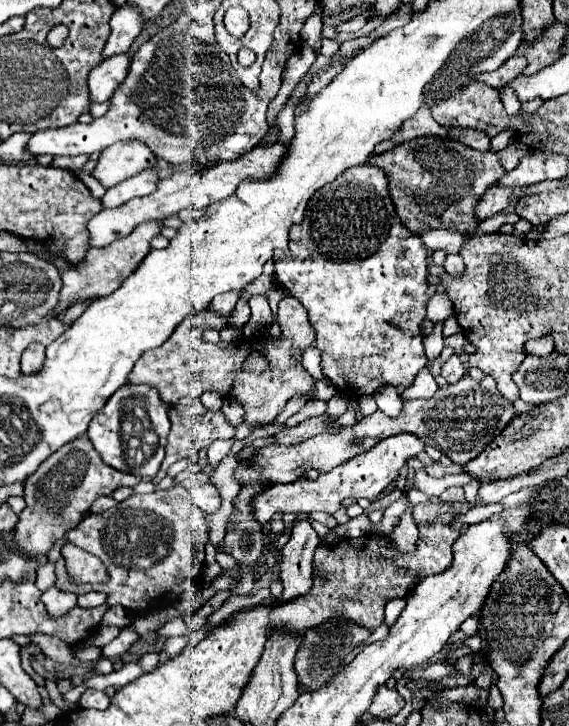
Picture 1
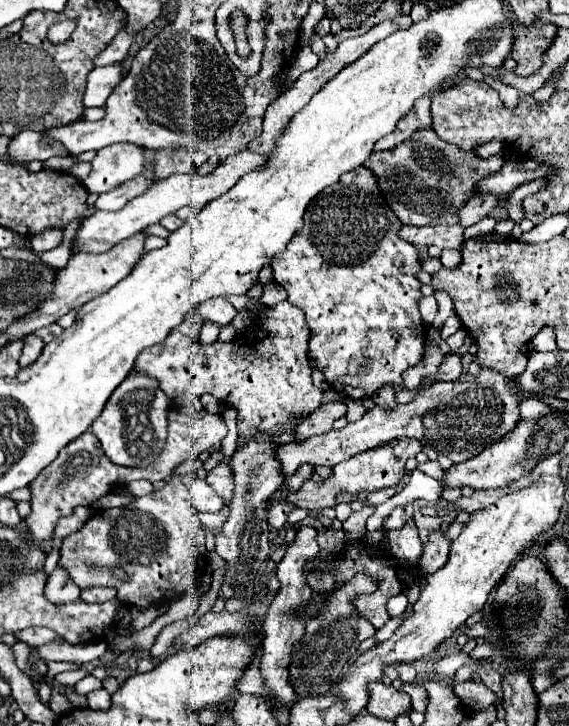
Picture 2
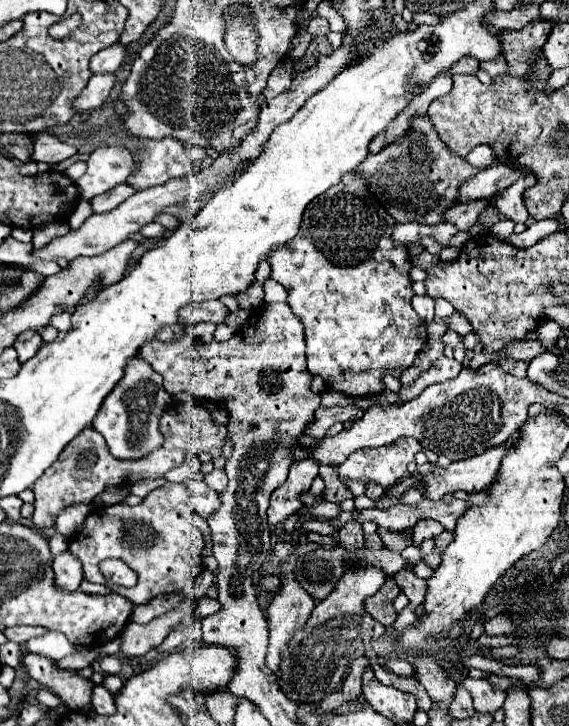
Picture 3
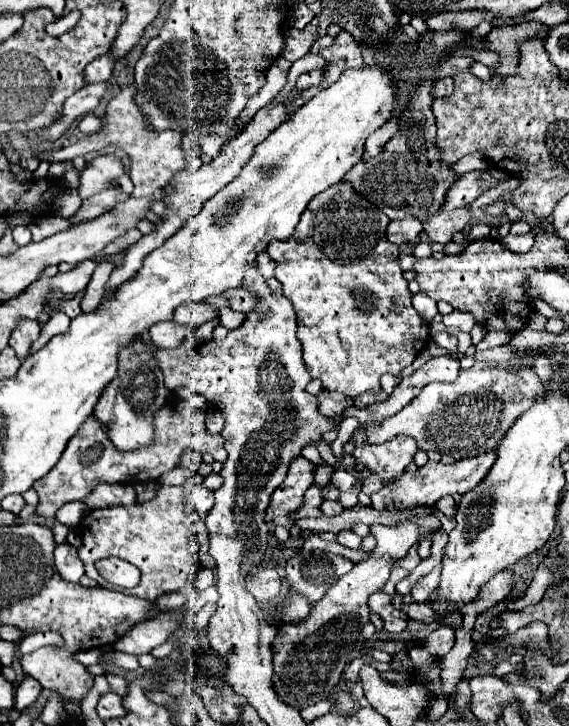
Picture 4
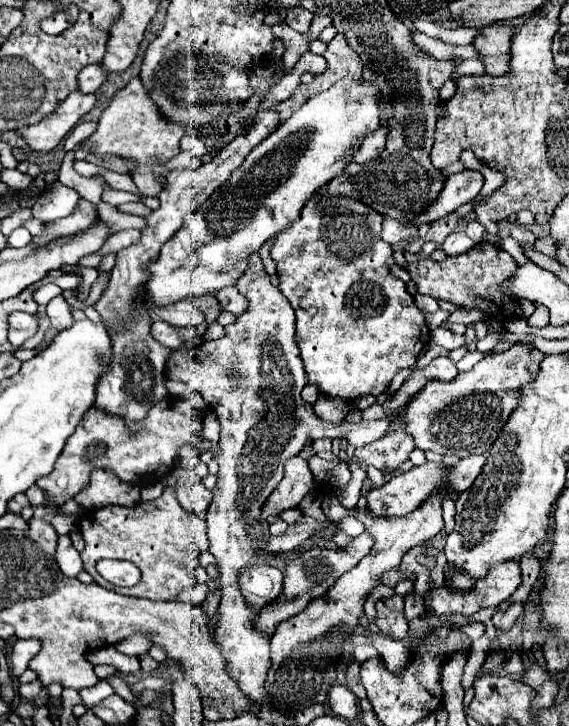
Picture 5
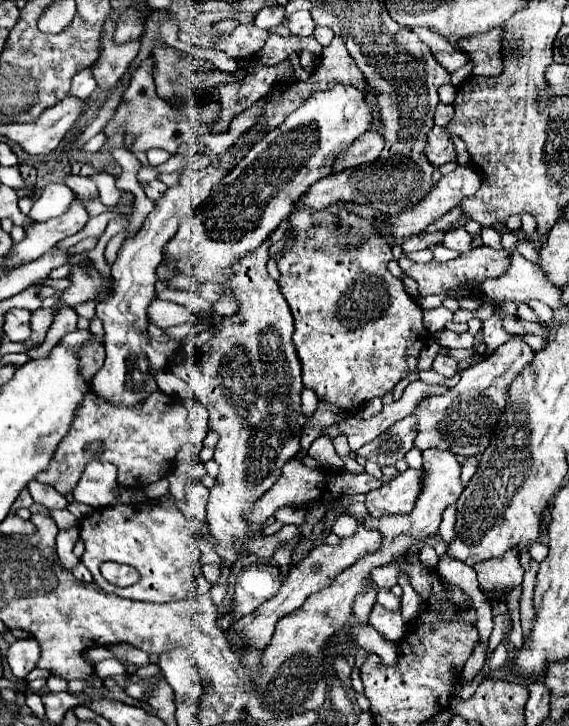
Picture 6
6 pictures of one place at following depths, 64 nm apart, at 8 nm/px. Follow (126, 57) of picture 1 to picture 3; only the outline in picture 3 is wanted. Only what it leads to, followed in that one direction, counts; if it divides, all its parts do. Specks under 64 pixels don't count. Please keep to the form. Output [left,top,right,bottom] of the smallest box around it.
[76,72,116,114]

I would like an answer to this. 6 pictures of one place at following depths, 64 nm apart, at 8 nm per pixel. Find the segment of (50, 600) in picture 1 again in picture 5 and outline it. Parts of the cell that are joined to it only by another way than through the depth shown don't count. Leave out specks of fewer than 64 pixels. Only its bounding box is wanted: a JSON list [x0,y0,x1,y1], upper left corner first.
[56,536,84,578]

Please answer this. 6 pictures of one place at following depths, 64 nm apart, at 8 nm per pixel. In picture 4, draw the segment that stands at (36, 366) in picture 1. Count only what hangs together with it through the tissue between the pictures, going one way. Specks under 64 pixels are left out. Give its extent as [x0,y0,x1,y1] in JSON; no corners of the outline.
[10,322,40,360]

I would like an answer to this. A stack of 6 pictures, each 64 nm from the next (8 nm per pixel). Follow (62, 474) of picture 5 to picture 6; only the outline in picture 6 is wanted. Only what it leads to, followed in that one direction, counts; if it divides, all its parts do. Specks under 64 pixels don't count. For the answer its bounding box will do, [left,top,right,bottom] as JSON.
[36,392,190,496]

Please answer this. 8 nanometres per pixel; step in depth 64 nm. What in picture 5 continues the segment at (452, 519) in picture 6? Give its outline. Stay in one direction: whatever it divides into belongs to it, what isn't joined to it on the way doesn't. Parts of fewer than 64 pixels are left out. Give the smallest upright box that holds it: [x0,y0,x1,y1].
[442,499,456,532]

